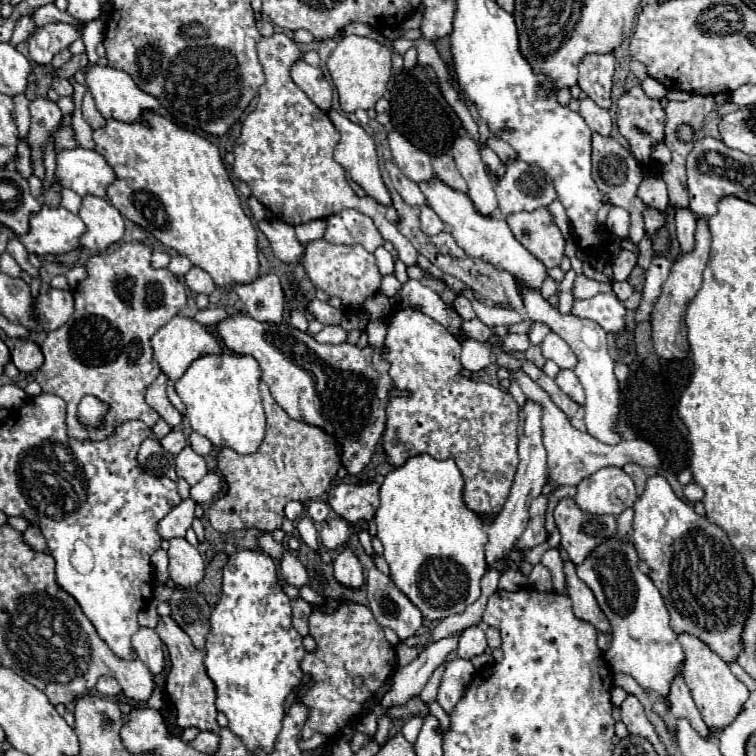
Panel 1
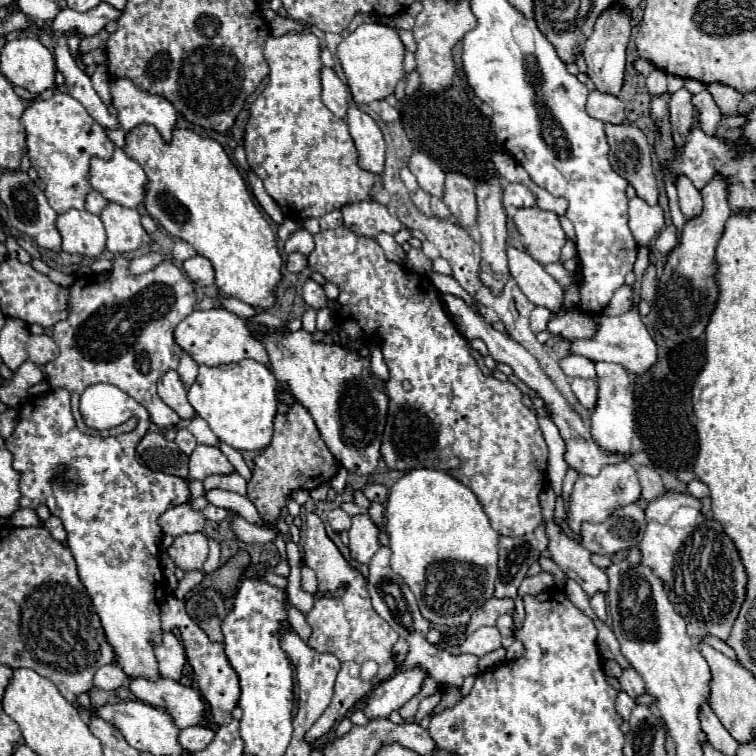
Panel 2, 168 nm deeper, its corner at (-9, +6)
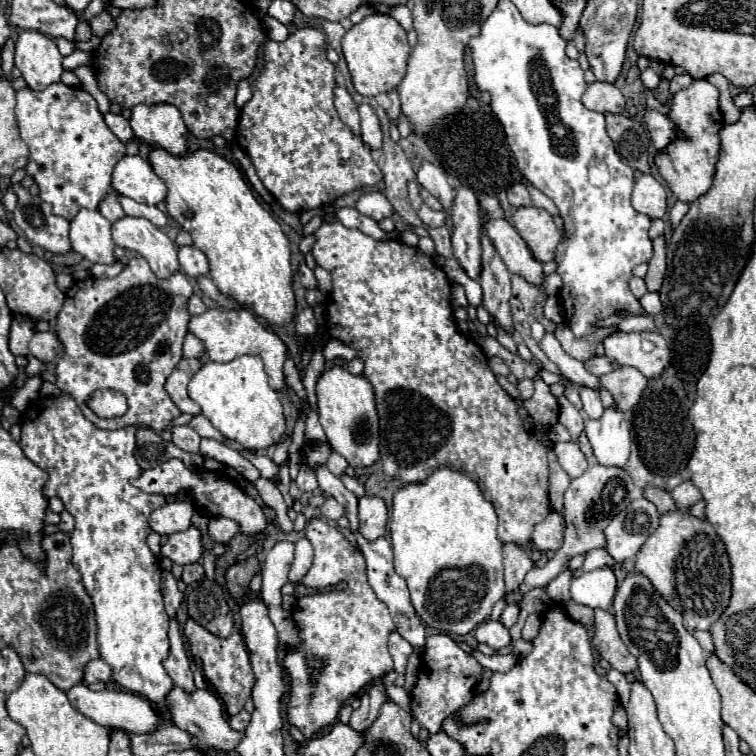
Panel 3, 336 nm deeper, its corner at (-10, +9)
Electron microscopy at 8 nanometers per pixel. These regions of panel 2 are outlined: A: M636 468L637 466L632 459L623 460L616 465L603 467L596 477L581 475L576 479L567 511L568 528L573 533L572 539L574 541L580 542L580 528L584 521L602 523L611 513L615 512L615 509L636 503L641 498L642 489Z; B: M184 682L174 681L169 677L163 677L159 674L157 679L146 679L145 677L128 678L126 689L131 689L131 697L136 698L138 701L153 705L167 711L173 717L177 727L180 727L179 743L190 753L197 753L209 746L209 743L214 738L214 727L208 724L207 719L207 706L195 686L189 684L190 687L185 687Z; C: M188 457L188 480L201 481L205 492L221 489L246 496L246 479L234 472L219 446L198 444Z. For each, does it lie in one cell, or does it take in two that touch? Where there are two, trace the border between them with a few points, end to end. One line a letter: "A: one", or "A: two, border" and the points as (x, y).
A: one
B: two, border (208, 724), (195, 724), (180, 729)
C: two, border (233, 472), (211, 474), (201, 481)

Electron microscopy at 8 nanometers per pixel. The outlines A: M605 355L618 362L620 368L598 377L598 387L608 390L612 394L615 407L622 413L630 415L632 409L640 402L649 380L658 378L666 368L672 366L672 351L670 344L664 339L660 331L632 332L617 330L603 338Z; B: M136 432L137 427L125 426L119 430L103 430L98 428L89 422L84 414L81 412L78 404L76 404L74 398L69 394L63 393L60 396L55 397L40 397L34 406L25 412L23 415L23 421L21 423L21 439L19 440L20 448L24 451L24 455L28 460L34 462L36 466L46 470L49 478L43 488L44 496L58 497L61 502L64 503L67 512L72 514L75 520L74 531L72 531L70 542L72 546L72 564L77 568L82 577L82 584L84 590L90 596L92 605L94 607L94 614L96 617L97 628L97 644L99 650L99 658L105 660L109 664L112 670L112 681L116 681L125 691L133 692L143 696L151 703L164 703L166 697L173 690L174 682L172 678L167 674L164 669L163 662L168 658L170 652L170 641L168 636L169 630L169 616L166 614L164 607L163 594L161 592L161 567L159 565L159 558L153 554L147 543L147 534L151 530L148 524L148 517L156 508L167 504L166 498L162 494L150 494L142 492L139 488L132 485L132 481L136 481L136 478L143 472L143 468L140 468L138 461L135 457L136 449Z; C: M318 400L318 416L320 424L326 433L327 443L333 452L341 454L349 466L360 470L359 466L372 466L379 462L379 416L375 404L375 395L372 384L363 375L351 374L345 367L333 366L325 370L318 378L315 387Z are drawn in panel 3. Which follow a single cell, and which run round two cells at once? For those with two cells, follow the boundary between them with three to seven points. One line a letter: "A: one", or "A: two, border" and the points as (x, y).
A: two, border (620, 367), (622, 365), (635, 367), (648, 381)
B: one
C: one

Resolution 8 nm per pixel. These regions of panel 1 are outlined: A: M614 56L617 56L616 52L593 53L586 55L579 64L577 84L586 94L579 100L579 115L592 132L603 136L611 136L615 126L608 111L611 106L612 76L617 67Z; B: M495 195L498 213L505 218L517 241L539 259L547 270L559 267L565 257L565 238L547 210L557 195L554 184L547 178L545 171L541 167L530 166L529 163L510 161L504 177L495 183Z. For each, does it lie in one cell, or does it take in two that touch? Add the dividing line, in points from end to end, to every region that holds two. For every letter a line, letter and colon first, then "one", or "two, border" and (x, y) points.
A: two, border (586, 96), (597, 104), (607, 109)
B: two, border (546, 208), (542, 206), (530, 211), (522, 210), (507, 214), (504, 217)

